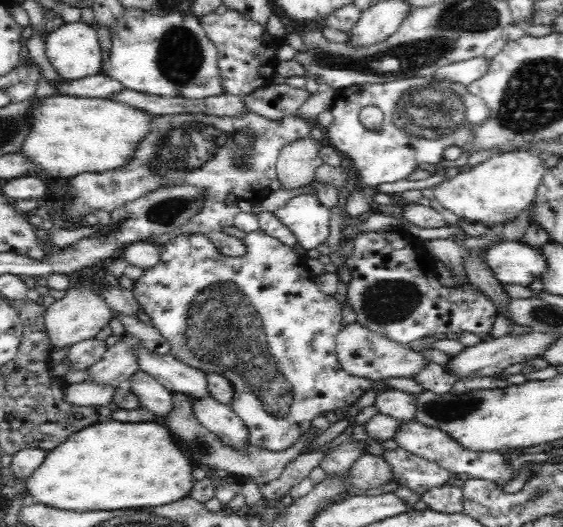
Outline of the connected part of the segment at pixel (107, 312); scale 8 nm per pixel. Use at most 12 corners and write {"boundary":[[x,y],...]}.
{"boundary":[[87,282],[45,307],[59,352],[89,340],[113,309]]}

